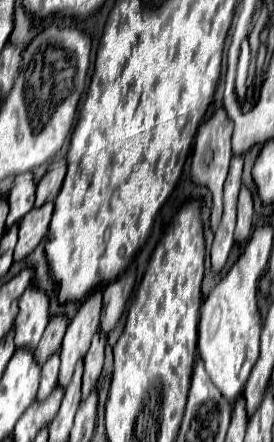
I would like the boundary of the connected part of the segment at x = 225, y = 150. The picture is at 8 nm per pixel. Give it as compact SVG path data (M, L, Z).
M218 109L208 121L204 121L196 133L196 141L194 141L194 155L192 155L192 181L196 185L208 187L212 193L212 231L216 231L220 217L222 217L222 189L224 189L224 181L228 177L228 167L230 167L230 159L232 159L232 131L234 131L234 123L228 119L224 109Z

